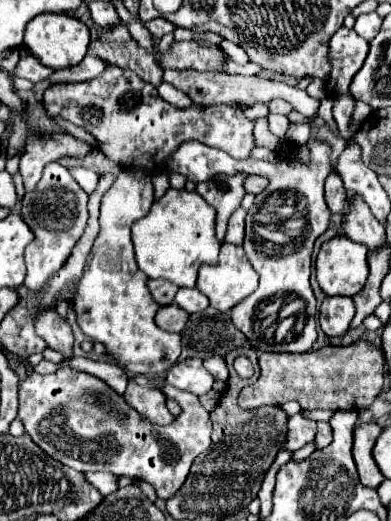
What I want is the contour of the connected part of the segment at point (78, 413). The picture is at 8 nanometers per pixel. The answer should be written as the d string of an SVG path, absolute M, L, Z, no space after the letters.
M58 369L52 375L38 375L32 373L20 385L20 407L18 419L24 423L26 433L32 437L36 445L40 445L50 457L56 461L70 465L80 473L88 471L106 471L118 477L134 477L138 481L146 481L156 489L160 499L172 497L184 483L192 461L210 447L210 433L212 423L208 411L202 407L200 399L192 393L186 393L172 387L164 381L160 389L166 398L174 399L182 407L182 413L174 417L170 425L152 425L148 419L140 417L122 395L118 395L112 387L100 381L94 375L78 373L72 369Z

